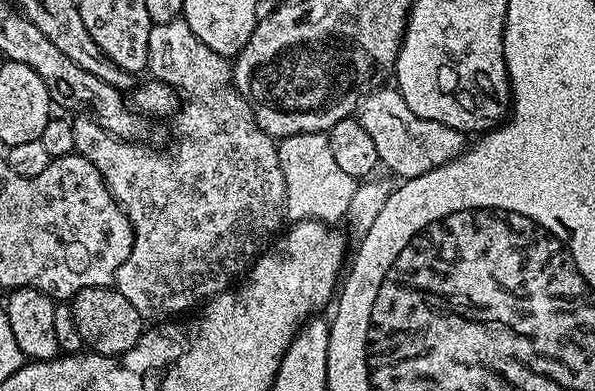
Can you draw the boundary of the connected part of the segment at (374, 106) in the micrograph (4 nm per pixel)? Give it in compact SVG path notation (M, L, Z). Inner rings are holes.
M392 86L384 87L370 91L361 100L355 115L363 129L367 129L371 141L375 141L375 153L382 168L386 167L387 170L394 171L389 173L394 176L401 175L400 178L406 180L432 171L434 167L442 167L452 159L460 159L462 153L467 150L466 132L411 113L400 91Z

